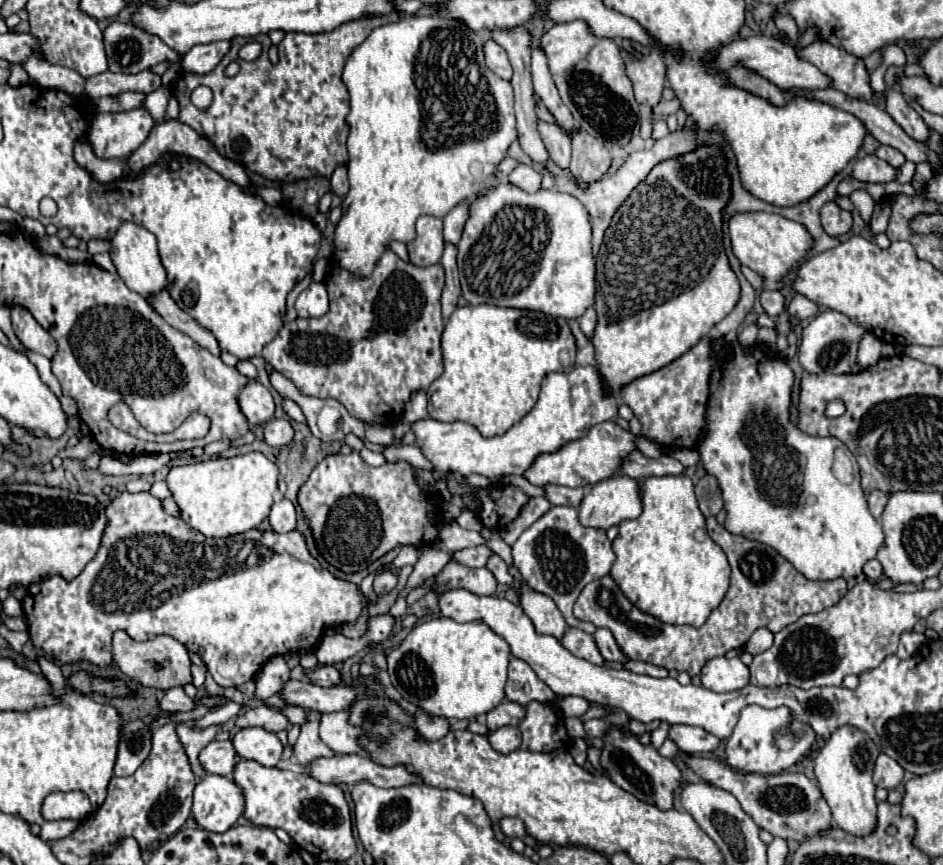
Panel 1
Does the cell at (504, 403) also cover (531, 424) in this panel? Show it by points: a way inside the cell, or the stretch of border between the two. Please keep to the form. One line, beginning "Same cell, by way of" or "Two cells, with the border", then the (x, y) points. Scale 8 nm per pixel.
Two cells, with the border (483, 437), (492, 438), (504, 435), (510, 427), (519, 423), (538, 402), (542, 382)

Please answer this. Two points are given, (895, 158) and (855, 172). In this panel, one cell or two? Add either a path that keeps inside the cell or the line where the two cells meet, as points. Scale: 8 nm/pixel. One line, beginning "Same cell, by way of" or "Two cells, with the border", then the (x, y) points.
Two cells, with the border (875, 154), (878, 157), (880, 157), (880, 159), (886, 161), (886, 163), (889, 163), (892, 167), (894, 167), (894, 169), (899, 170)

